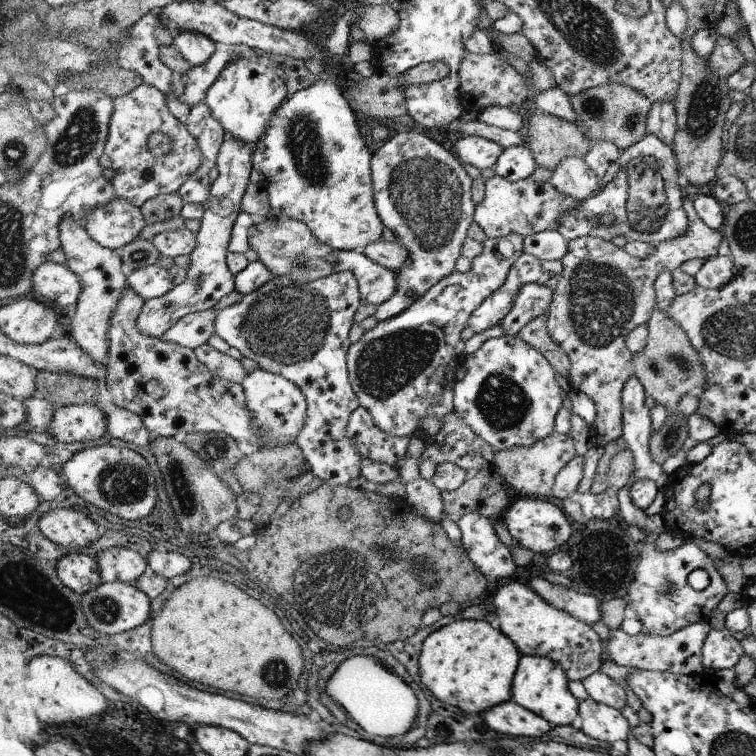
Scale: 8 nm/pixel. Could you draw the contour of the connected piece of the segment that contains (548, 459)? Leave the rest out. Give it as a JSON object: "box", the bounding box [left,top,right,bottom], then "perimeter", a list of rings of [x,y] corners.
{"box":[494,432,577,498],"perimeter":[[[554,432],[545,440],[528,447],[515,447],[513,450],[496,451],[494,466],[504,478],[508,487],[522,492],[525,496],[550,498],[557,476],[577,457],[575,447],[569,436]]]}

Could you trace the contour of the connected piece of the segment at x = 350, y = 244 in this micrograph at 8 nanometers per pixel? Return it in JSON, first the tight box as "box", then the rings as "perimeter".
{"box":[252,4,385,251],"perimeter":[[[361,4],[361,8],[356,11],[348,10],[348,12],[338,15],[339,19],[336,25],[333,26],[334,32],[332,32],[332,34],[328,36],[326,42],[324,42],[324,50],[321,52],[325,72],[320,74],[320,78],[310,87],[301,89],[292,96],[288,95],[288,98],[286,98],[281,107],[278,108],[275,118],[269,123],[265,138],[262,138],[262,141],[258,145],[254,145],[252,155],[253,168],[260,170],[260,172],[266,176],[264,189],[268,194],[273,216],[278,219],[295,219],[302,222],[319,242],[335,250],[342,251],[364,250],[366,247],[369,247],[370,244],[379,242],[380,238],[382,238],[382,232],[384,232],[385,226],[381,222],[381,218],[378,218],[380,214],[376,214],[377,208],[375,193],[373,191],[373,176],[370,176],[370,158],[373,157],[372,154],[370,154],[370,150],[366,148],[362,136],[360,136],[360,130],[358,130],[359,124],[356,124],[356,116],[354,116],[354,112],[350,110],[351,104],[346,102],[347,98],[344,98],[344,94],[342,94],[343,90],[340,90],[340,80],[336,78],[338,72],[342,71],[342,69],[340,69],[340,60],[342,60],[342,56],[344,56],[344,52],[346,52],[346,46],[348,46],[348,26],[356,20],[358,15],[361,16],[361,10],[365,6],[366,5]]]}

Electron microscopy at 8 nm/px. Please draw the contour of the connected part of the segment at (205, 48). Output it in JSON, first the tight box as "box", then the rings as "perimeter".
{"box":[174,31,216,67],"perimeter":[[[191,31],[174,32],[174,46],[182,52],[182,55],[194,67],[204,66],[216,52],[216,42],[204,34]]]}

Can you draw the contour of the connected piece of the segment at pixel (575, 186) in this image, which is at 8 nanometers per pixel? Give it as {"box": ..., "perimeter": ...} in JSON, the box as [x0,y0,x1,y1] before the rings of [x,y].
{"box":[549,157,602,200],"perimeter":[[[580,157],[566,158],[553,172],[549,180],[553,189],[573,200],[590,199],[602,188],[600,178]]]}

